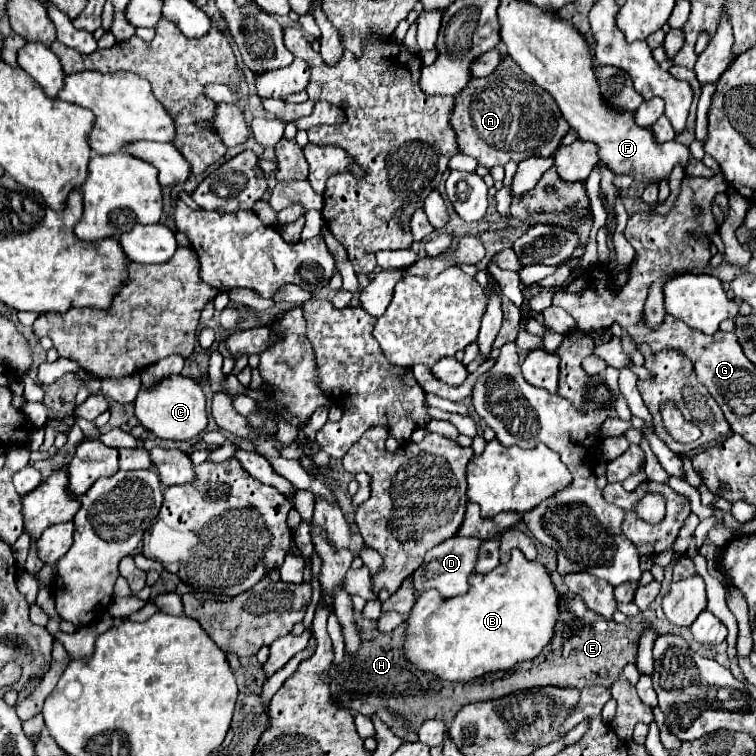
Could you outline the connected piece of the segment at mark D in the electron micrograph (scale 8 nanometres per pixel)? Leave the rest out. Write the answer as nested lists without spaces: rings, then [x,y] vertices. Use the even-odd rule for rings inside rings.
[[[454,537],[448,539],[434,549],[430,549],[422,561],[422,565],[414,571],[414,587],[422,593],[428,589],[438,589],[442,597],[454,597],[454,595],[464,595],[468,593],[468,577],[474,573],[476,567],[476,557],[480,553],[482,541],[476,537]]]

